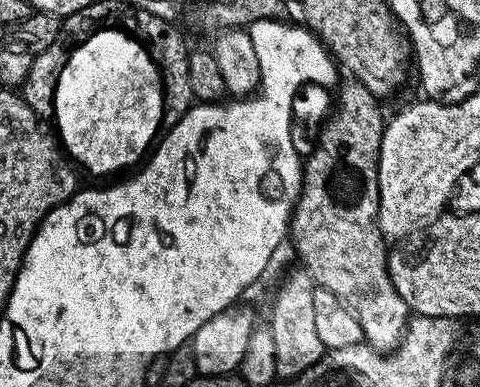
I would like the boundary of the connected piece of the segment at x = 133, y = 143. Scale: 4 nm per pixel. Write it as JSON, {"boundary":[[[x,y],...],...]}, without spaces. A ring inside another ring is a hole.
{"boundary":[[[98,24],[98,28],[94,28],[94,32],[74,32],[74,36],[78,36],[78,44],[70,44],[70,40],[66,40],[66,31],[61,27],[56,34],[56,40],[62,40],[62,44],[58,44],[60,75],[54,78],[54,92],[50,92],[52,114],[48,117],[49,123],[54,123],[52,128],[57,139],[67,157],[79,169],[87,168],[94,176],[110,176],[113,172],[124,171],[125,168],[133,169],[143,163],[144,157],[155,147],[156,141],[165,136],[166,130],[174,125],[170,120],[166,120],[166,76],[162,76],[162,64],[158,64],[158,56],[154,56],[154,48],[150,48],[150,44],[146,44],[146,40],[142,40],[142,36],[134,36],[134,32],[130,32],[130,28],[122,28],[122,24],[118,24],[118,28],[102,28],[102,24]],[[74,48],[82,48],[82,56],[78,56],[78,52],[74,52]],[[74,56],[78,56],[78,60],[82,60],[82,64],[78,64],[78,72],[66,72],[66,64],[70,64],[70,60],[74,60]]]}

